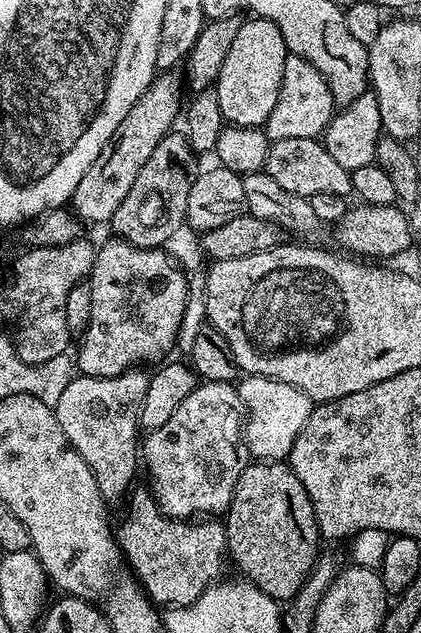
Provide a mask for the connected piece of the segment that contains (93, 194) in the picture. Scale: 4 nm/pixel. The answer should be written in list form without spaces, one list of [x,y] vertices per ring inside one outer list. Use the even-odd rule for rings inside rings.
[[[165,71],[154,76],[147,91],[139,95],[135,107],[131,107],[123,123],[119,123],[115,135],[106,143],[103,151],[99,151],[99,159],[87,167],[87,175],[79,179],[79,187],[75,187],[71,202],[72,212],[77,214],[78,221],[112,222],[115,211],[119,211],[119,203],[127,199],[127,191],[131,191],[143,163],[151,159],[151,151],[155,151],[155,147],[159,147],[159,141],[176,126],[173,124],[177,121],[177,112],[180,114],[183,109],[183,81],[177,75],[176,72]]]

